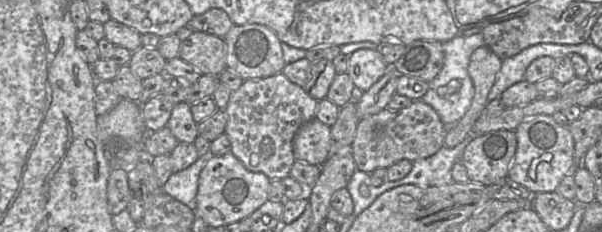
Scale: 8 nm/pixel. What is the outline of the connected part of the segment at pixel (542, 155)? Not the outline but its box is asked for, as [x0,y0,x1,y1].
[508,115,576,194]

